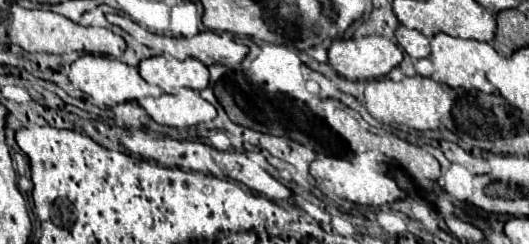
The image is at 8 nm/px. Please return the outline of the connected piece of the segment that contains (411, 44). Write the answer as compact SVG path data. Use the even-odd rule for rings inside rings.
M400 26L396 30L396 40L398 40L398 46L412 60L420 60L420 58L428 58L430 56L430 40L418 30L410 30L410 28Z

